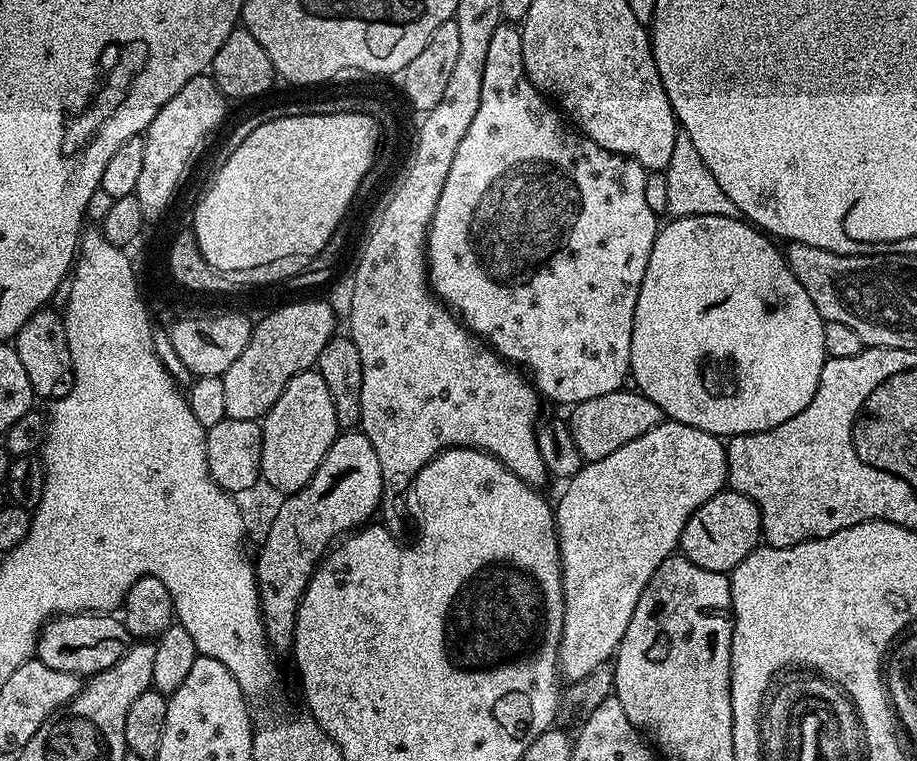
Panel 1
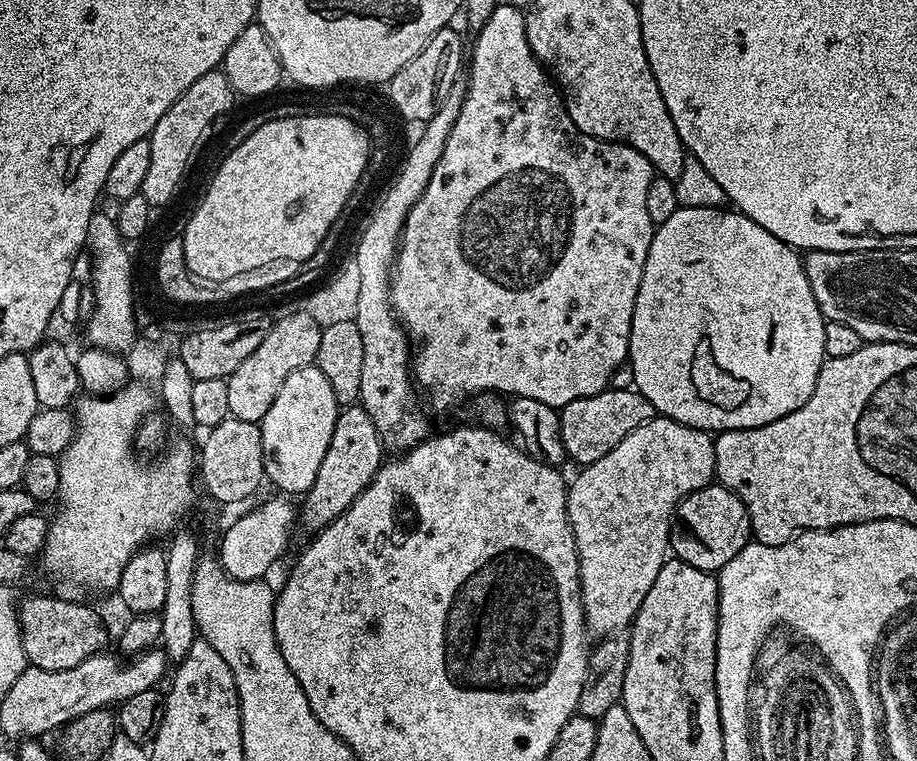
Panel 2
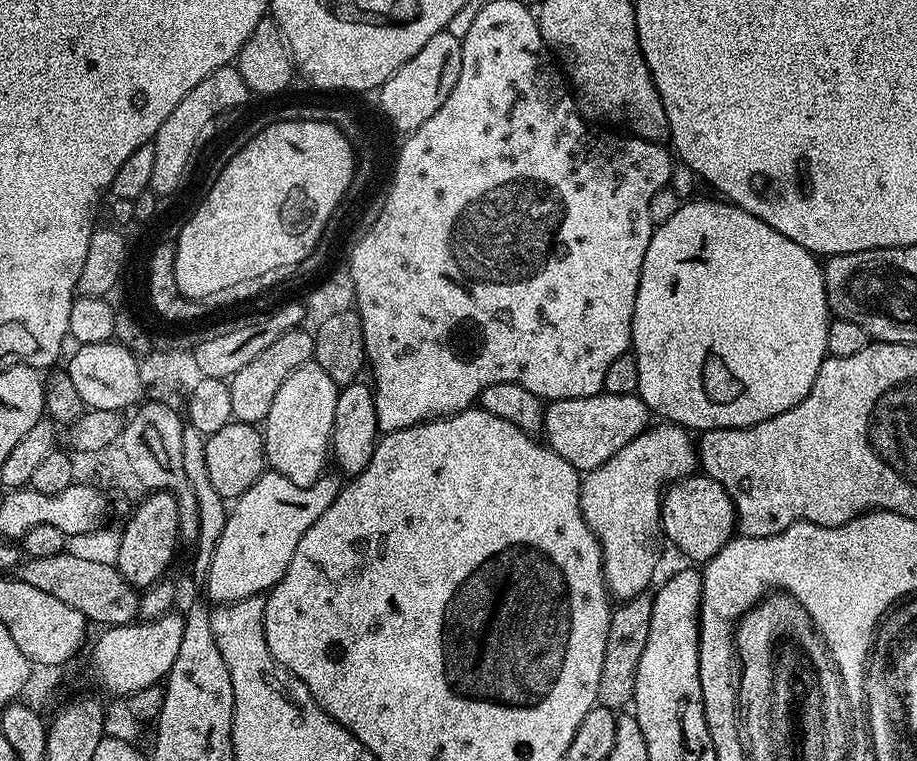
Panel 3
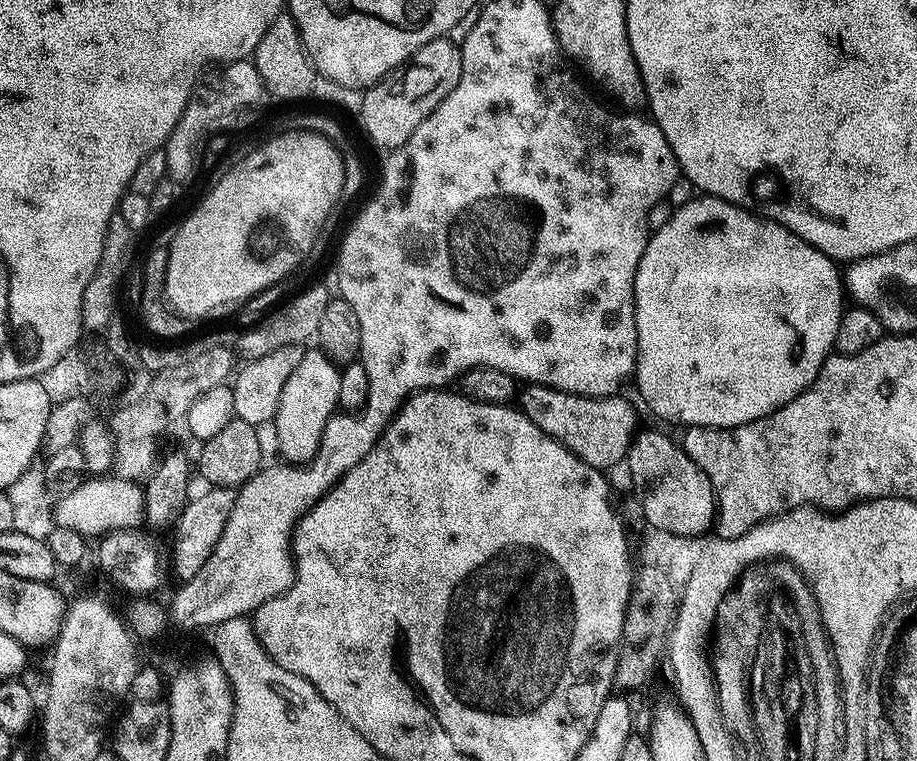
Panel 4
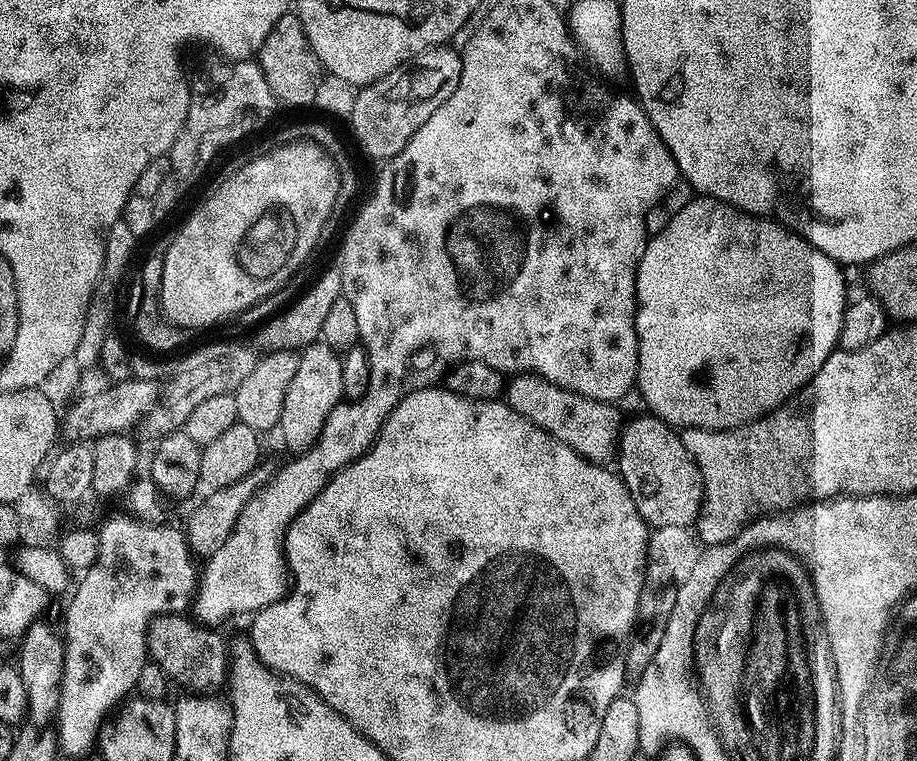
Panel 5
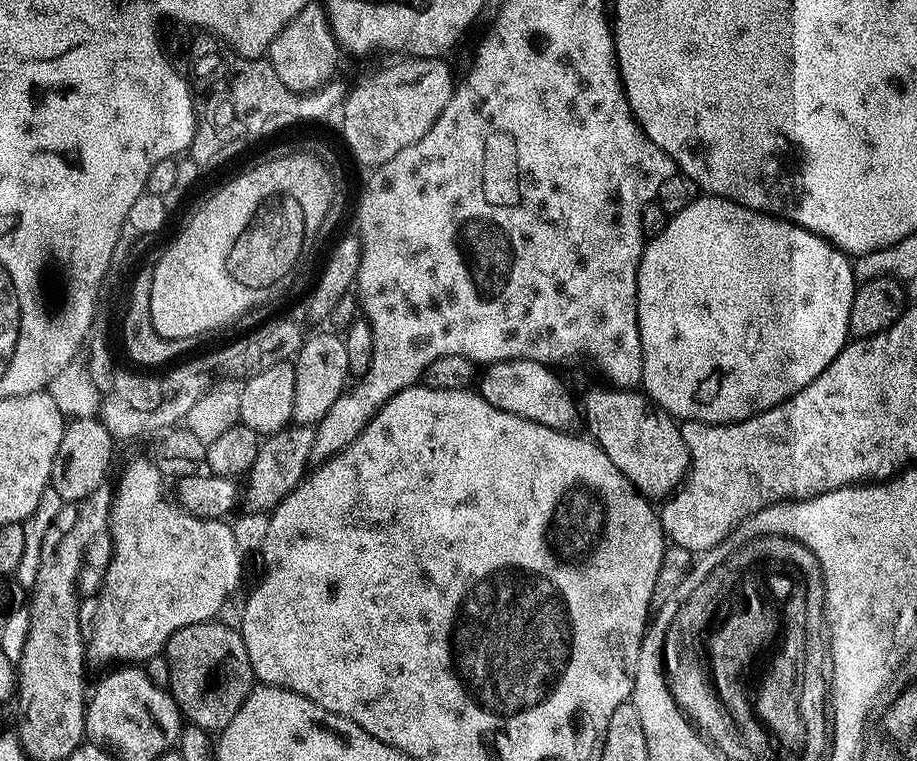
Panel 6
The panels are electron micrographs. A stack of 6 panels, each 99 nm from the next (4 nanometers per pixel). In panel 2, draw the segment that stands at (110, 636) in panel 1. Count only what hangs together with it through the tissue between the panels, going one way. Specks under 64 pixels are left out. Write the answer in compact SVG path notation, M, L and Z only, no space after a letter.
M28 596L19 601L20 637L24 659L31 667L42 670L70 670L86 658L103 653L108 632L104 620L88 604L59 600L56 596Z

